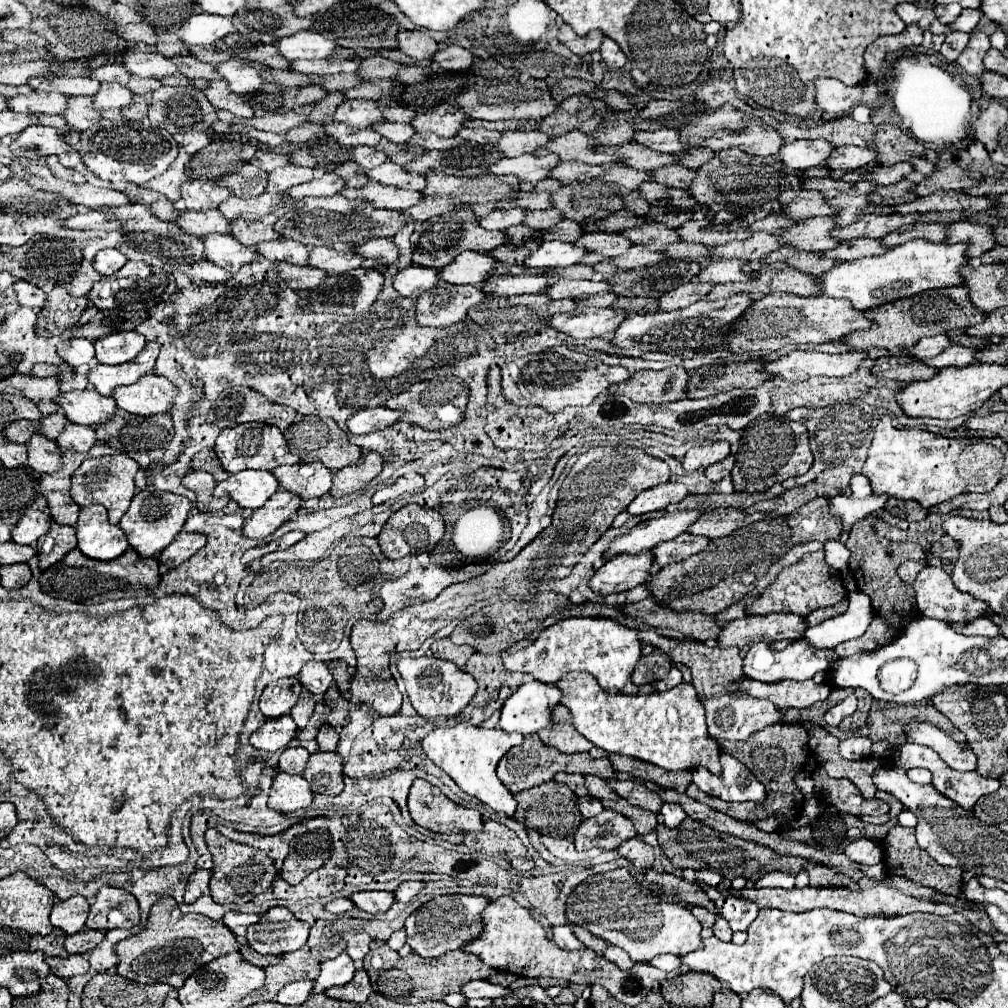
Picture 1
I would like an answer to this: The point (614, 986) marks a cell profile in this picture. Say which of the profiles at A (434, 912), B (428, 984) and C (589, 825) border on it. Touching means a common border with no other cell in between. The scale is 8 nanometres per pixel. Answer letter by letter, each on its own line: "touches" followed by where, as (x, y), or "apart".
A: touches (481, 929)
B: touches (465, 953)
C: apart

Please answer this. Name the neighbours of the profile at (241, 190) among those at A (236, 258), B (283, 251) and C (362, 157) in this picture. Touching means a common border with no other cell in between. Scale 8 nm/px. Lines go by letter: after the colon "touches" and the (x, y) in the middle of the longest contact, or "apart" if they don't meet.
A: apart
B: apart
C: apart

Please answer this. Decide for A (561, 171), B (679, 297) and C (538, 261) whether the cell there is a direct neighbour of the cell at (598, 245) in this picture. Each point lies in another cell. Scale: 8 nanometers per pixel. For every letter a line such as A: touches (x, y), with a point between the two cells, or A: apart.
A: apart
B: apart
C: touches (580, 247)

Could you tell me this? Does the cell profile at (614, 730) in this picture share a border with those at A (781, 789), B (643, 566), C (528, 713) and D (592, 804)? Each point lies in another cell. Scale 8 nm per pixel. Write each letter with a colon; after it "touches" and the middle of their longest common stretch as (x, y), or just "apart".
A: touches (718, 746)
B: apart
C: touches (560, 692)
D: apart

